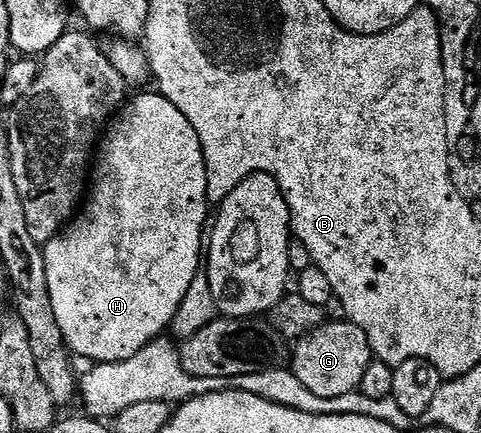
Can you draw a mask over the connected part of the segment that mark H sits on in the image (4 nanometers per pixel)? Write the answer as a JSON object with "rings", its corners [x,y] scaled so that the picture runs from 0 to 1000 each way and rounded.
{"rings":[[[316,210],[316,215],[289,215],[279,224],[281,217],[239,263],[204,328],[202,351],[193,363],[193,397],[185,409],[187,446],[177,471],[156,494],[133,536],[121,538],[102,564],[87,568],[94,644],[102,644],[102,691],[110,691],[110,718],[119,727],[119,746],[127,753],[127,774],[135,774],[141,808],[158,827],[175,824],[181,838],[258,834],[285,820],[293,801],[301,801],[324,778],[341,776],[364,732],[368,709],[376,709],[376,691],[385,691],[385,672],[393,672],[393,654],[401,654],[401,644],[418,626],[418,605],[426,594],[422,517],[430,510],[430,480],[435,480],[430,388],[422,365],[422,342],[410,321],[410,303],[401,303],[393,275],[385,275],[385,266],[376,266],[376,256],[368,256],[368,247],[360,247],[360,238],[351,238],[351,229],[343,229],[337,215]]]}

